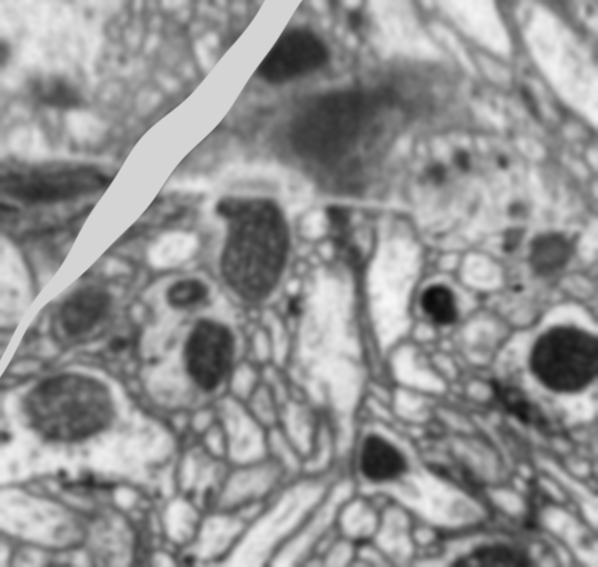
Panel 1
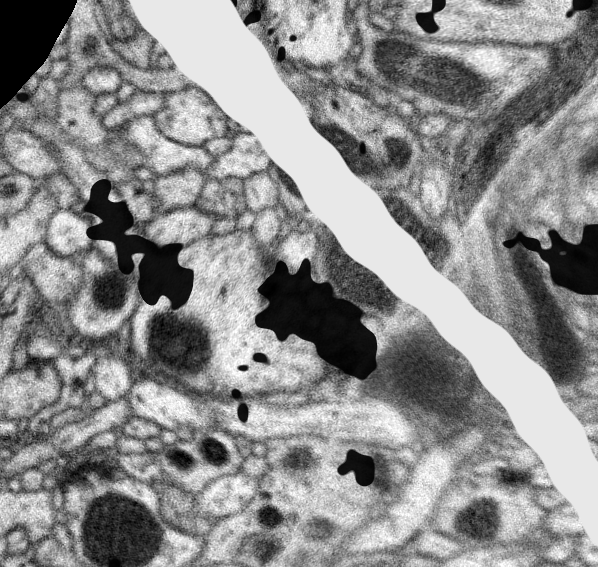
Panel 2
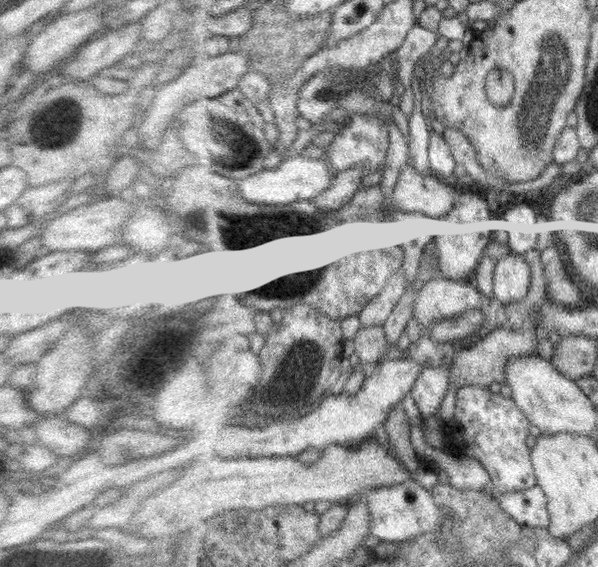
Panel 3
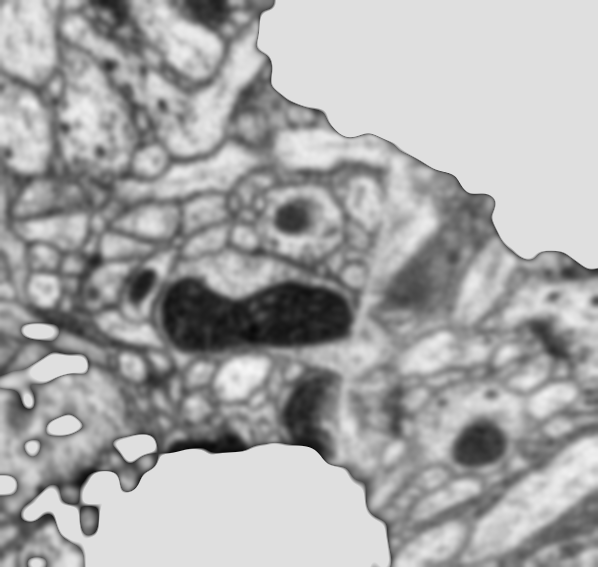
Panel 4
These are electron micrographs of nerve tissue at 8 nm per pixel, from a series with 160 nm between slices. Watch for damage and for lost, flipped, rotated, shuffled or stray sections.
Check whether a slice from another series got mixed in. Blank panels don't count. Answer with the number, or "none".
none

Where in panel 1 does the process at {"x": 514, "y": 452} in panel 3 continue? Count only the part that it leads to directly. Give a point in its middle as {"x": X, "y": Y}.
{"x": 201, "y": 482}

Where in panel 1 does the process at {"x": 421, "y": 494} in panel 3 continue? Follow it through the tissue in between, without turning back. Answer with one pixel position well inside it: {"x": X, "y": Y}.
{"x": 70, "y": 424}

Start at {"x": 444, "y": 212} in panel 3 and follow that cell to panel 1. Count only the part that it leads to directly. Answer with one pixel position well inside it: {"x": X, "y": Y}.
{"x": 392, "y": 539}

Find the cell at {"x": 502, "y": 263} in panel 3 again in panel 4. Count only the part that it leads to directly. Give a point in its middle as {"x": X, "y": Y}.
{"x": 43, "y": 257}

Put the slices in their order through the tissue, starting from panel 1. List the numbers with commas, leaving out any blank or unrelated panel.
1, 2, 4, 3

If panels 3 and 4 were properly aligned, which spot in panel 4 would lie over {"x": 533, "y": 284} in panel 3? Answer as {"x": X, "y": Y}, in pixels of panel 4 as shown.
{"x": 33, "y": 250}

